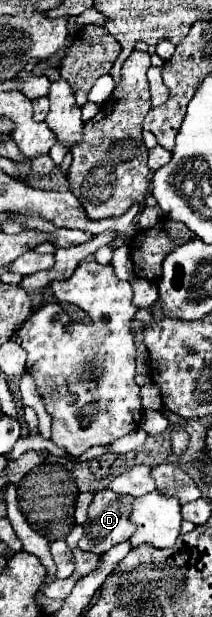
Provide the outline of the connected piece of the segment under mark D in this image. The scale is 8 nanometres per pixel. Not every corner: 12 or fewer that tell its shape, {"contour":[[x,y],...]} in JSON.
{"contour":[[96,492],[80,548],[106,554],[134,532],[134,498]]}

